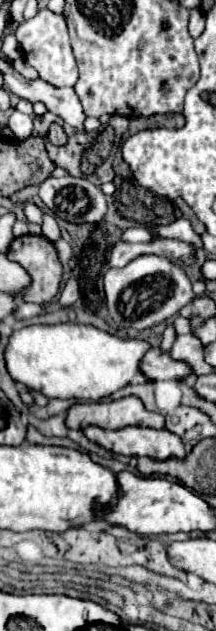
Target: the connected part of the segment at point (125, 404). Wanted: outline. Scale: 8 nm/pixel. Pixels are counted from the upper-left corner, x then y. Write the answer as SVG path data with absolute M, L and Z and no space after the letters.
M123 397L117 401L95 401L95 403L75 403L67 413L67 427L69 429L85 429L87 425L97 425L101 429L123 429L127 425L137 427L151 427L163 429L165 417L155 411L147 411L139 397Z

